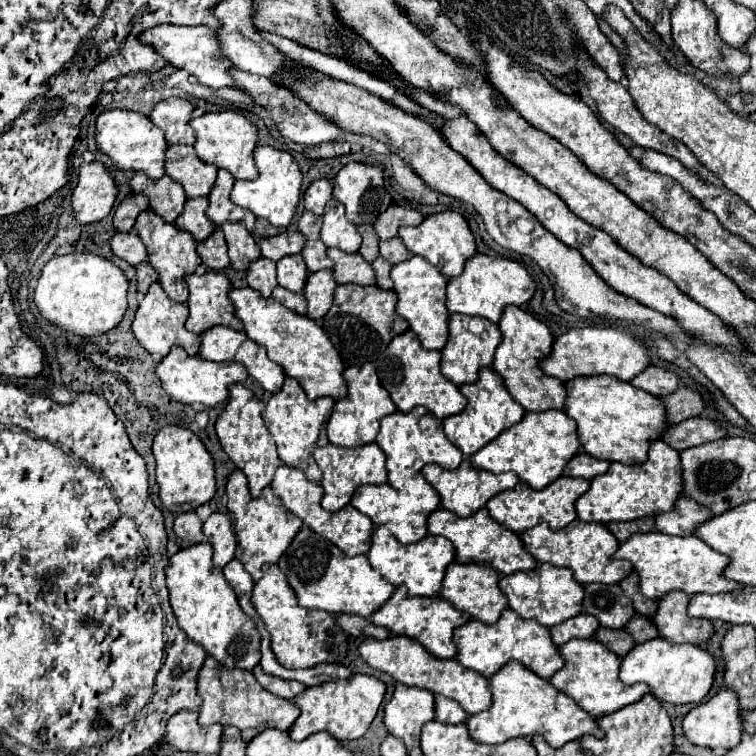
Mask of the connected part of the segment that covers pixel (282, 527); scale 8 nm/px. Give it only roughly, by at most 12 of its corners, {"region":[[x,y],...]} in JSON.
{"region":[[230,474],[228,512],[236,558],[254,580],[302,528],[270,486],[252,498]]}

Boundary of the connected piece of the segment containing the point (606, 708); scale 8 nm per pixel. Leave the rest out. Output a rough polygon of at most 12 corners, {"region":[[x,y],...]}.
{"region":[[598,640],[560,648],[566,666],[552,686],[590,716],[650,694],[626,686],[620,658]]}

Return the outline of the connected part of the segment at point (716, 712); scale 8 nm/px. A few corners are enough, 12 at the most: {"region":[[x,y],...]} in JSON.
{"region":[[720,690],[684,718],[704,748],[742,736],[738,694]]}

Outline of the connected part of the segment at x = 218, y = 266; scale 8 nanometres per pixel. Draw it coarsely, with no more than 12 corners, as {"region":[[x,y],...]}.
{"region":[[220,228],[196,246],[210,270],[224,270],[230,260]]}

